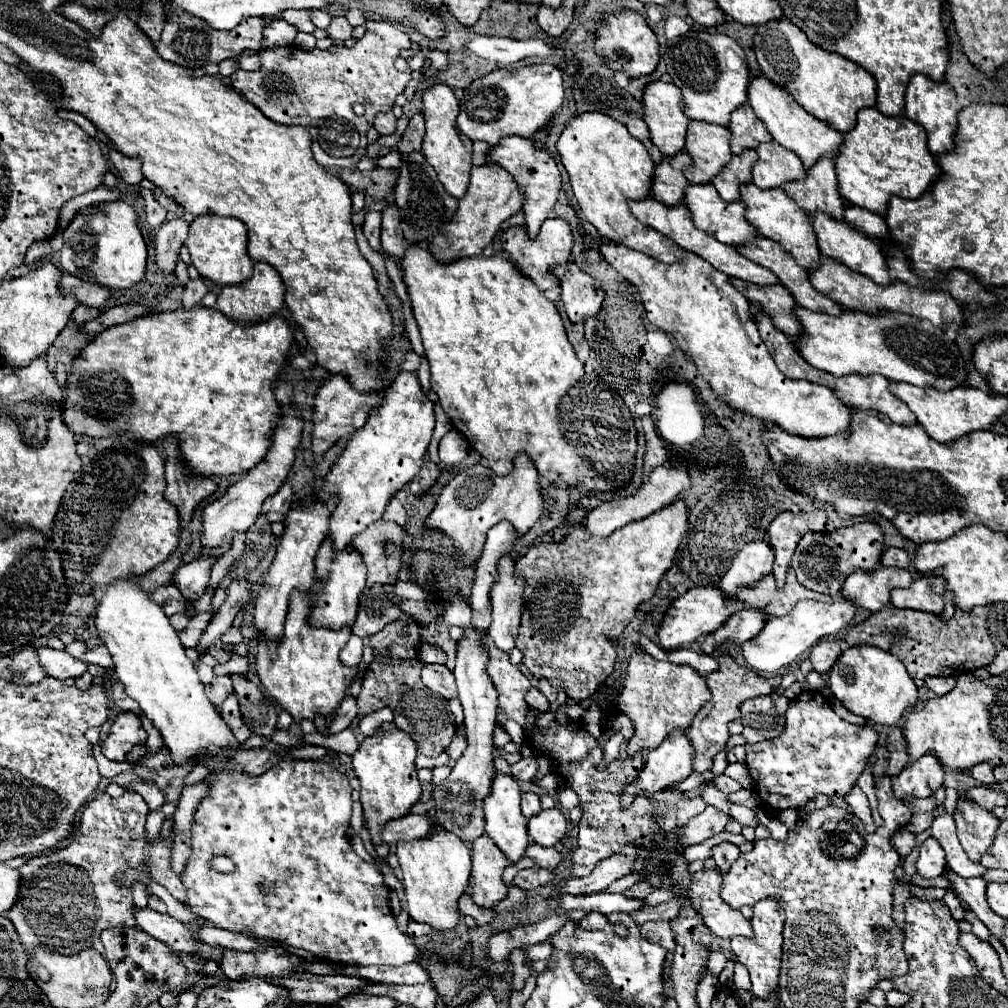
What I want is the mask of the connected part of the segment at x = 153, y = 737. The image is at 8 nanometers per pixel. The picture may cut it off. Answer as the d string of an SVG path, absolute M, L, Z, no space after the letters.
M141 715L141 722L148 734L147 738L147 751L145 754L148 753L156 753L162 746L163 740L157 728L155 728L152 722L144 715Z

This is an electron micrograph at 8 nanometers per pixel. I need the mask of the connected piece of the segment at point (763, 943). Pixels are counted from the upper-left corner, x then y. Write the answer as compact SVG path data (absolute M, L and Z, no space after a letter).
M765 898L753 906L753 920L751 920L753 938L733 938L731 940L731 950L735 958L749 970L751 994L755 998L769 998L771 994L777 994L781 944L783 944L783 922L785 922L785 914L777 898Z

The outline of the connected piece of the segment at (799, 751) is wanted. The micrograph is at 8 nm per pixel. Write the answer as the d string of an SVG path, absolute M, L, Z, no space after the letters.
M817 690L801 692L789 702L785 714L787 730L779 738L745 746L745 762L753 776L755 792L769 816L775 816L777 810L803 808L817 794L847 796L877 746L877 732L871 726L855 726L841 720Z

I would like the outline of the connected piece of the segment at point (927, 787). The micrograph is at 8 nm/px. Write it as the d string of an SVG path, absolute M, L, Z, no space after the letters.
M933 754L921 756L893 778L893 794L903 802L909 798L929 798L939 786L943 786L943 766Z

